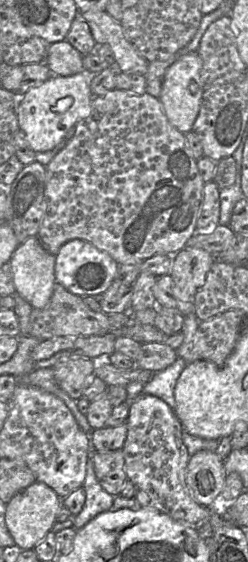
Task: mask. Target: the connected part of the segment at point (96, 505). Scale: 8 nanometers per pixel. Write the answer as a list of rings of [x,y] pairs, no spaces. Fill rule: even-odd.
[[[90,457],[87,462],[86,477],[82,488],[85,490],[86,500],[80,513],[75,516],[73,526],[76,530],[84,527],[100,513],[111,510],[115,498],[104,491],[99,484],[95,474],[92,457]]]

